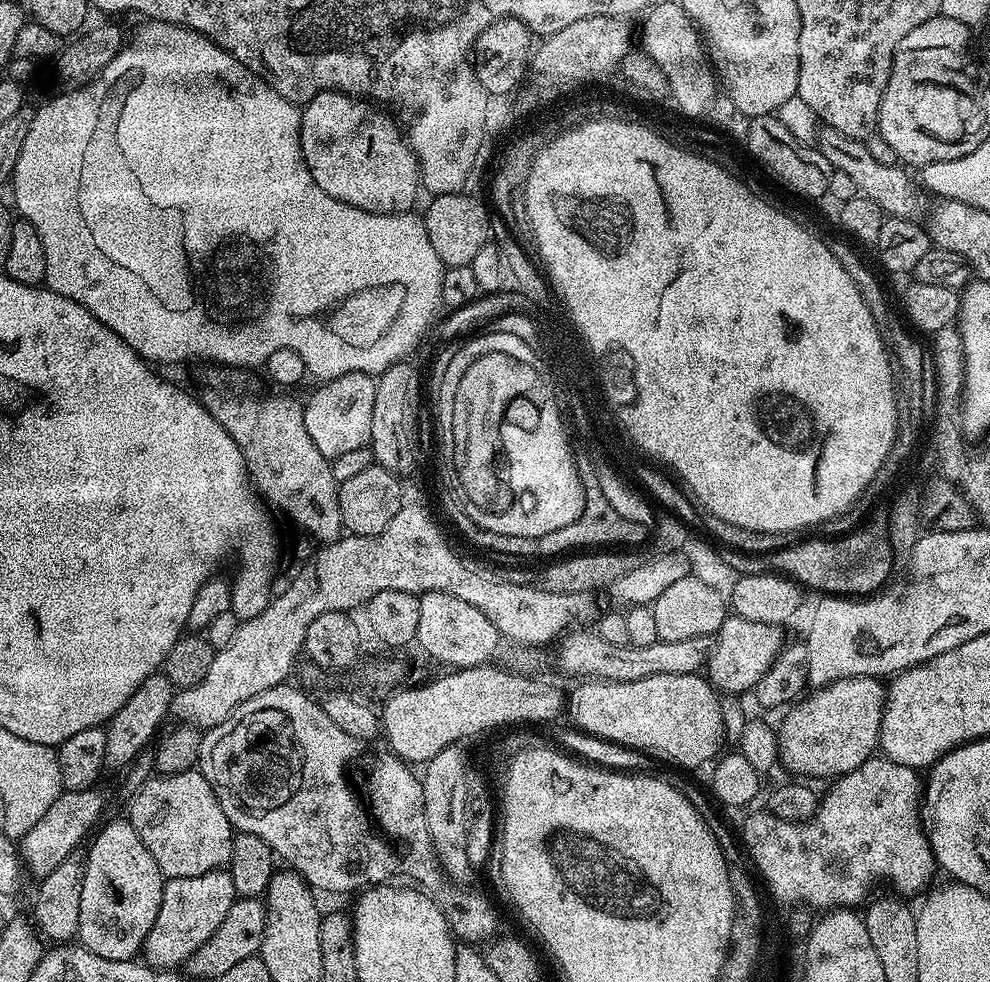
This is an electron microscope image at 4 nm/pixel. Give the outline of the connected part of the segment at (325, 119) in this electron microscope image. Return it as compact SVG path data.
M320 92L303 105L300 113L300 145L304 161L314 182L318 182L318 186L322 186L330 198L338 198L338 202L346 202L358 210L374 214L412 212L416 199L422 193L420 162L401 125L387 111L384 113L379 110L384 111L375 103L347 92Z

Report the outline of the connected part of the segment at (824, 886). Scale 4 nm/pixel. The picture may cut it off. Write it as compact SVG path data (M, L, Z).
M883 754L873 755L872 759L862 762L862 766L858 766L852 772L843 773L835 781L836 785L828 793L823 793L820 808L816 811L816 817L808 821L806 824L795 824L794 822L786 822L782 818L778 818L772 812L761 810L761 812L749 811L748 817L744 820L744 840L742 836L742 844L752 855L752 860L756 863L758 871L764 875L764 880L768 883L768 888L780 900L792 900L791 902L803 902L805 905L811 906L818 910L835 910L838 908L851 909L853 906L860 906L865 903L864 895L872 888L872 883L876 879L885 876L886 879L892 880L896 886L895 891L900 894L908 894L904 892L916 892L935 872L938 872L938 865L932 848L928 845L928 833L925 825L922 823L922 776L917 769L910 766L902 766L898 762L889 760Z

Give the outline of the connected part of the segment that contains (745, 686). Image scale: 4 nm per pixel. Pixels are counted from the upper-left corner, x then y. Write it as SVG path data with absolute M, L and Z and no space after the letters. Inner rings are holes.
M735 614L725 615L720 631L715 633L712 652L706 665L706 676L712 687L721 693L751 693L758 678L762 678L766 670L770 670L770 662L774 662L774 658L784 647L786 643L784 631L779 624L750 622Z

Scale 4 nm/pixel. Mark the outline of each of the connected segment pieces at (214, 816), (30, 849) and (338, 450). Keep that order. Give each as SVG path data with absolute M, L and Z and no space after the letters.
M179 772L173 776L153 775L135 789L132 801L128 804L126 819L134 826L138 838L154 854L154 862L158 862L160 871L168 878L194 878L198 874L206 874L223 869L232 862L232 837L234 829L226 818L216 790L206 779L203 772Z
M99 787L77 792L61 791L54 806L50 806L50 810L46 810L42 822L38 822L38 826L34 826L34 830L30 830L24 836L22 858L27 867L29 864L37 872L37 877L42 878L46 874L50 874L50 870L54 870L54 866L58 866L58 862L62 862L62 858L73 855L79 849L76 847L80 843L83 845L89 833L101 823L100 815L104 812L104 796L100 791Z
M351 372L342 374L338 378L321 383L320 389L309 398L303 401L303 410L306 422L306 430L310 434L310 442L322 450L326 457L346 454L350 450L358 450L371 445L370 422L374 418L374 390L376 389L376 380L366 372Z

